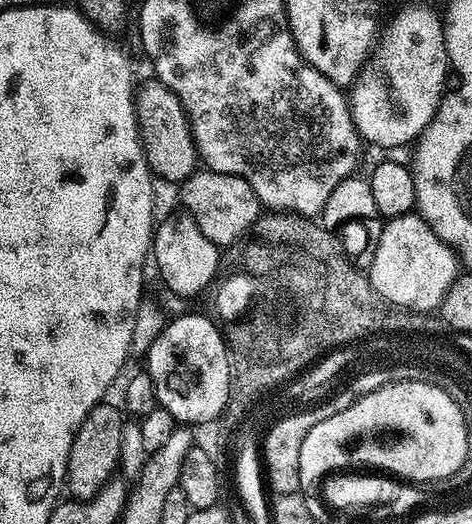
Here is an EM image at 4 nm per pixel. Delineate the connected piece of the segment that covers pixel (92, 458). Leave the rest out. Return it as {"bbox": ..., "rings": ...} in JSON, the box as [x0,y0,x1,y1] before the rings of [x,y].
{"bbox":[64,402,126,502],"rings":[[[105,402],[87,412],[87,420],[83,420],[83,424],[79,424],[79,432],[75,432],[67,460],[64,489],[70,499],[79,502],[89,501],[118,473],[117,461],[125,424],[126,419],[122,411],[111,408]]]}

